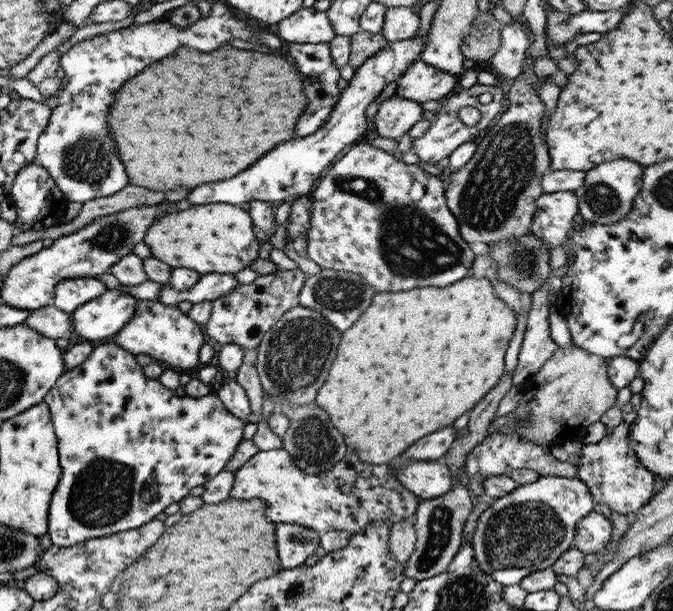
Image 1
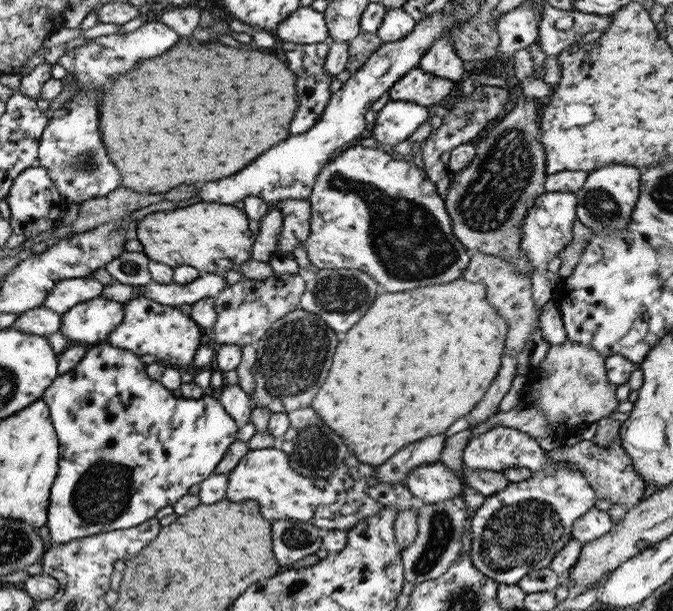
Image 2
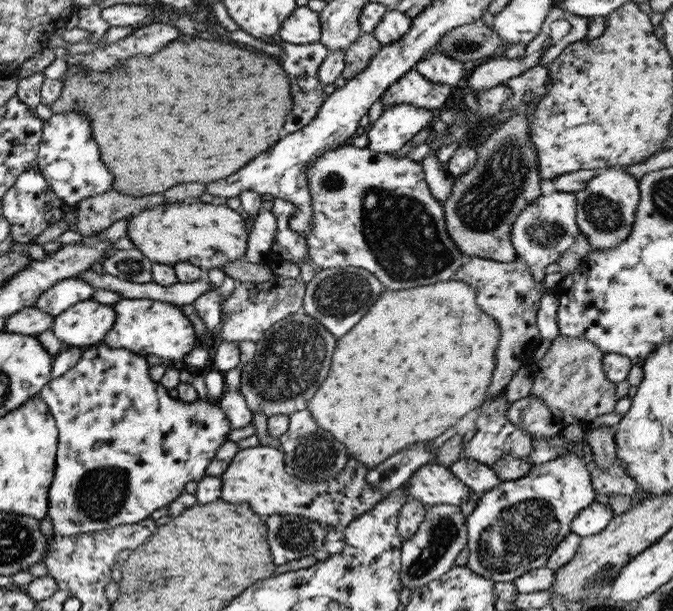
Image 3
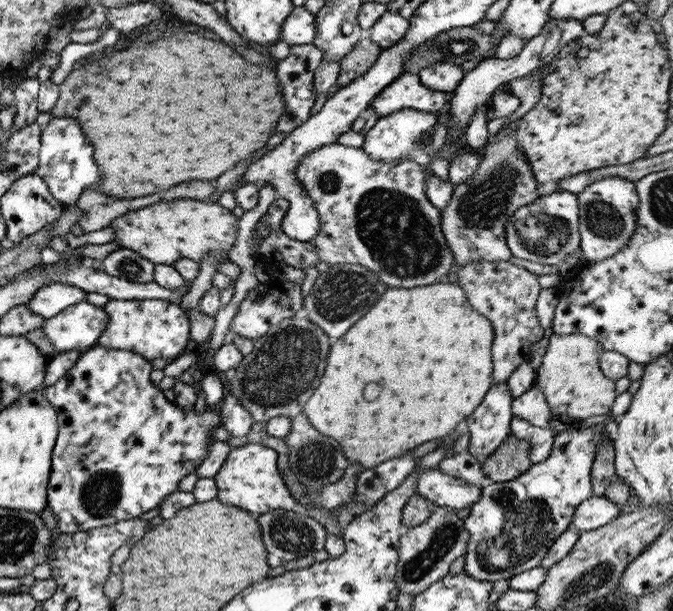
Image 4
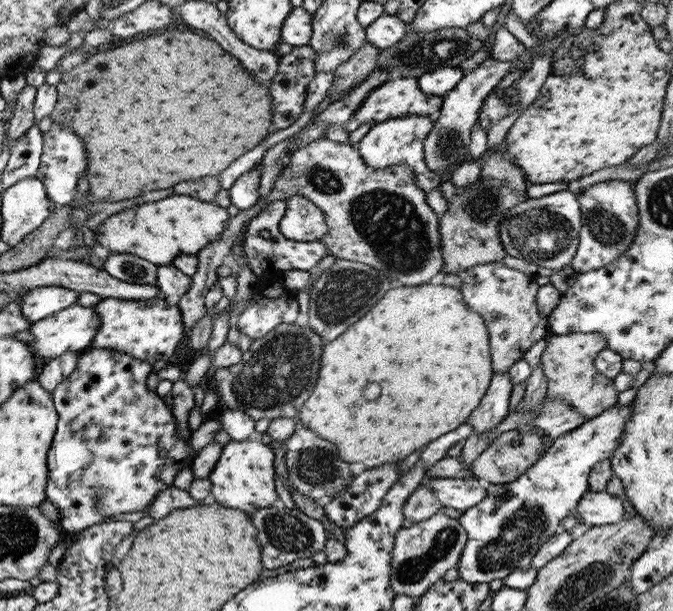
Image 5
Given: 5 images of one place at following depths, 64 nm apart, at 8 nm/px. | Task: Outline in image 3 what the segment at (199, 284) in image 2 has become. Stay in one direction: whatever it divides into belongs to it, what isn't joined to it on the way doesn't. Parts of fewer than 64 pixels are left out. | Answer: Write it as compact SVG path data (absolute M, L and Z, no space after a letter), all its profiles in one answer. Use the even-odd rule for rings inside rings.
M91 268L77 274L75 278L89 282L98 290L106 288L106 290L119 292L122 299L144 298L159 300L177 307L180 307L181 304L193 304L201 294L214 289L210 284L210 279L205 274L192 282L181 283L178 281L170 286L162 286L154 280L145 283L135 283L108 273L96 273Z

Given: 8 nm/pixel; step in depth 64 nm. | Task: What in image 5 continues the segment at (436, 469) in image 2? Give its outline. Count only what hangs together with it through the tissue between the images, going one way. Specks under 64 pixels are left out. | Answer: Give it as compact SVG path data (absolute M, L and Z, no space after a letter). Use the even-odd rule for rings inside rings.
M427 478L424 483L443 507L466 511L486 498L486 488L474 478Z

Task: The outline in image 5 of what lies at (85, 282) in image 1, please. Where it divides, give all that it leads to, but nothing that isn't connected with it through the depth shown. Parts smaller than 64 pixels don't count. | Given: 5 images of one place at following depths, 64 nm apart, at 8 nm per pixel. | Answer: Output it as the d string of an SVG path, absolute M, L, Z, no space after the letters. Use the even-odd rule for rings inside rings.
M40 286L24 293L19 300L24 318L36 322L76 304L79 292L62 286Z

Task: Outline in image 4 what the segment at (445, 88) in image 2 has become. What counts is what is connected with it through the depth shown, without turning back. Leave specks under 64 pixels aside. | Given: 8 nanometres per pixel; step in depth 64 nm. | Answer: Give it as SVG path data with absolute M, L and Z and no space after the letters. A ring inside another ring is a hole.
M402 73L379 92L369 107L379 118L404 109L437 114L446 102L446 94L426 88L417 74Z

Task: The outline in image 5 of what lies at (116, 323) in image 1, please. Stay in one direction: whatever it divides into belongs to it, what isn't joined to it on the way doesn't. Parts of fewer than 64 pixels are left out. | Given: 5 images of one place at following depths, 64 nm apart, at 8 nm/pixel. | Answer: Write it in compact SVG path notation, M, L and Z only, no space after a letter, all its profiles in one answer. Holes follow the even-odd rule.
M77 304L33 322L28 329L28 332L34 336L31 347L33 357L43 365L43 363L58 358L67 352L79 351L82 353L92 342L99 326L100 317L93 310L93 307L82 307Z

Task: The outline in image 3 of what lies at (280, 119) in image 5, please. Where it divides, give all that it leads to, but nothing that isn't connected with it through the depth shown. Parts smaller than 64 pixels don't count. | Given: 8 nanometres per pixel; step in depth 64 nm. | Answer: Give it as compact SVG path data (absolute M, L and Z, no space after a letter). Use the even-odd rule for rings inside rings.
M283 42L280 46L284 50L285 55L279 61L290 83L290 95L292 95L293 103L292 112L286 116L284 128L280 132L280 136L284 138L286 134L289 135L297 130L302 130L306 125L310 124L318 110L320 110L320 106L328 98L324 96L325 84L318 80L317 70L329 51L320 42L314 44L288 44Z

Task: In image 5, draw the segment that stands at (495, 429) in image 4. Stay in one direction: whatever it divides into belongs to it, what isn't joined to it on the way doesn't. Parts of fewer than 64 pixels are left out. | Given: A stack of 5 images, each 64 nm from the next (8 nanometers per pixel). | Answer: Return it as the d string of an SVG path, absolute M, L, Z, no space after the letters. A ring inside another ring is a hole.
M496 371L482 397L467 421L473 426L472 433L483 433L496 428L510 412L510 394L513 382L509 373Z

